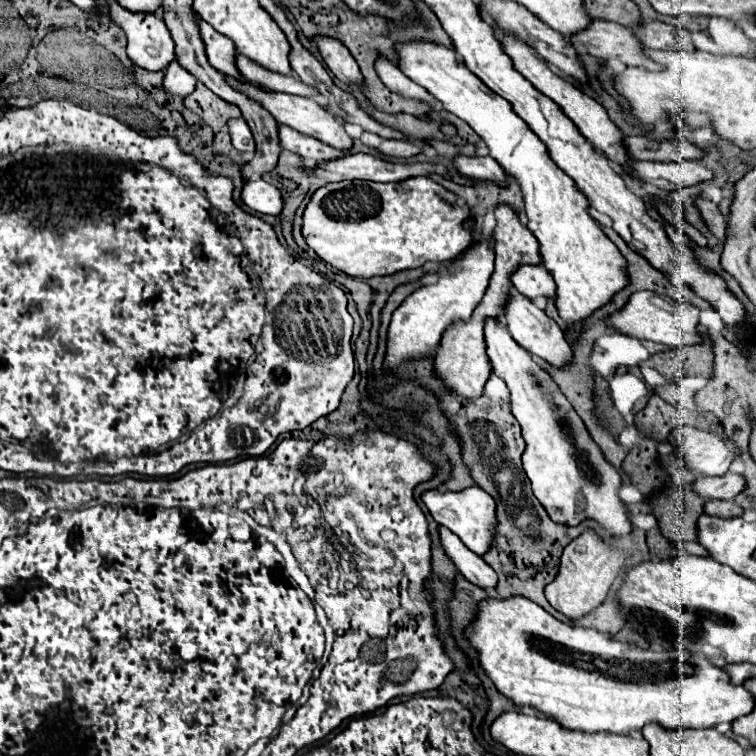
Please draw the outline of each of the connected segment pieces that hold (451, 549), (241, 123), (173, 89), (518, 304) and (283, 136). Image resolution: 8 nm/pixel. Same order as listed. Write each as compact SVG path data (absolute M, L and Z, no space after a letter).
M439 526L439 538L441 538L441 546L445 550L445 554L453 560L453 564L457 566L457 570L473 584L481 586L481 588L489 588L497 584L497 574L495 570L475 552L471 552L461 540L459 536L455 536L449 528L441 528Z
M231 118L227 122L229 126L229 134L231 134L231 142L239 152L253 152L255 150L255 140L253 134L245 122L245 118Z
M174 60L167 66L165 76L163 76L163 90L171 96L189 96L193 92L193 88L197 83L197 79L189 72L185 72L179 63Z
M511 288L511 300L507 300L507 308L503 308L503 318L505 318L505 324L511 332L511 336L515 338L515 342L519 342L533 356L539 356L553 366L561 366L571 360L571 348L563 336L563 330L559 328L559 324L551 316L547 316L541 308L537 308L531 300L521 296L515 288Z
M279 126L279 144L281 144L281 148L285 148L289 152L295 152L303 158L311 158L311 160L317 160L317 162L343 156L341 150L331 148L329 144L323 144L323 142L311 138L311 136L299 134L299 132L295 132L293 128L287 128L287 126Z

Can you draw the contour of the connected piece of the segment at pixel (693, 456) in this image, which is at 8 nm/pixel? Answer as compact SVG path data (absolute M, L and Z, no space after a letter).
M691 426L675 428L673 434L677 438L677 450L693 474L723 476L729 470L735 454L719 436Z

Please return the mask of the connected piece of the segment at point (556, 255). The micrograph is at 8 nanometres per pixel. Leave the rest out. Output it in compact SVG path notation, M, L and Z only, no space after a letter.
M413 40L413 42L397 42L395 52L399 54L399 68L403 70L403 74L409 76L415 84L429 90L441 102L443 110L453 112L455 116L465 120L485 140L485 144L489 146L489 154L505 168L507 174L511 174L519 182L523 200L525 200L525 212L529 218L527 228L531 228L531 232L539 240L543 266L553 274L553 280L557 284L557 310L559 310L561 318L567 320L569 330L579 330L583 320L595 308L601 308L603 304L607 304L611 300L611 296L615 292L619 292L629 282L625 268L623 268L625 258L621 256L617 246L603 234L599 224L585 210L587 208L585 196L577 190L575 182L567 174L563 174L563 170L551 160L545 144L515 114L511 104L507 104L507 100L503 100L501 96L491 92L491 88L487 88L483 84L483 80L479 80L471 70L467 70L465 64L457 58L457 52L453 48L447 48L443 44L429 42L429 40Z

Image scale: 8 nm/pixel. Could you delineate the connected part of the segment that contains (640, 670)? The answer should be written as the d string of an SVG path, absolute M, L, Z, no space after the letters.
M523 596L485 598L477 602L475 620L463 628L463 636L477 650L479 666L505 698L515 706L543 712L567 730L629 734L641 730L645 724L659 724L667 730L713 728L719 722L733 722L749 714L755 706L753 696L741 686L731 686L729 676L721 668L703 668L695 660L687 664L683 652L629 650L627 644L611 642L597 630L573 628L559 622L545 608Z

